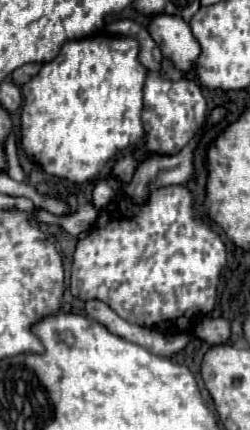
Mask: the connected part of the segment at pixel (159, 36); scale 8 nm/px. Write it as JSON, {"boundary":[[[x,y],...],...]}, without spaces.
{"boundary":[[[154,16],[148,24],[150,36],[160,46],[162,54],[182,72],[190,72],[200,56],[200,44],[196,42],[190,24],[178,16]]]}

